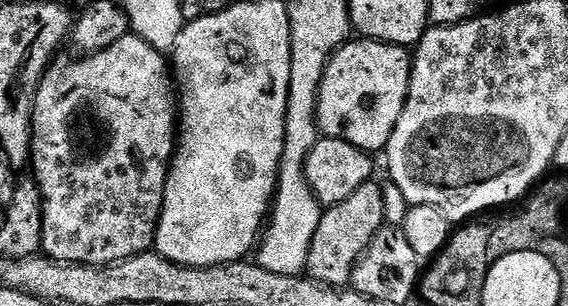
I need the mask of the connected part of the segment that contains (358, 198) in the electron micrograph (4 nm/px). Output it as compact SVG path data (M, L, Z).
M377 183L365 184L346 200L329 205L323 211L322 221L318 223L318 229L312 238L306 272L319 284L329 284L331 288L349 285L354 275L355 264L361 260L385 224L384 200L381 187Z

